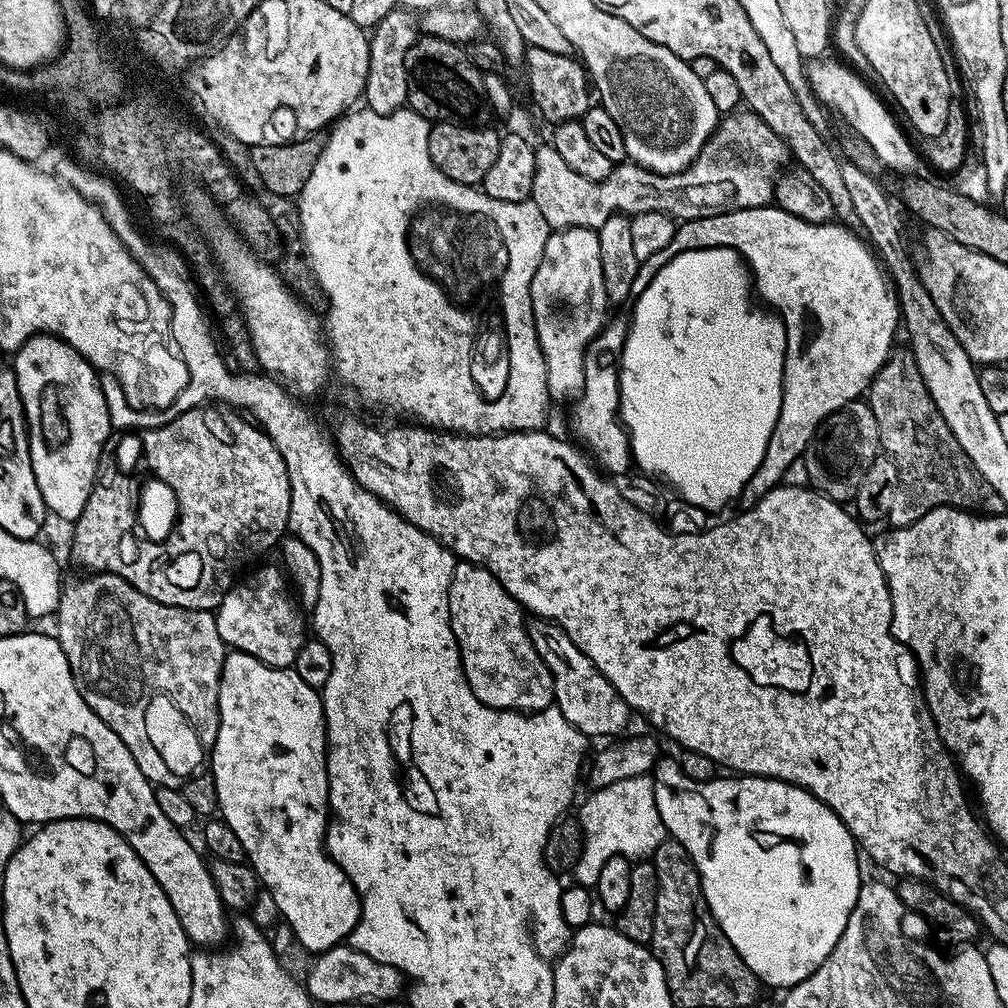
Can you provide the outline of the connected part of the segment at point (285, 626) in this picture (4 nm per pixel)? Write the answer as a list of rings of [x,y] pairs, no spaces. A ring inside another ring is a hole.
[[[260,568],[253,576],[233,583],[214,615],[218,634],[229,649],[250,654],[275,668],[292,668],[306,639],[306,616],[290,595],[285,573],[276,568]]]

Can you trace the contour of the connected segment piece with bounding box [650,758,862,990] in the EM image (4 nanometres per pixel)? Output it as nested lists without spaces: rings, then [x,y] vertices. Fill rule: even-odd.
[[[657,759],[656,767],[650,773],[654,782],[654,802],[658,802],[658,814],[662,814],[664,831],[671,839],[676,840],[686,850],[692,859],[692,865],[700,875],[700,885],[704,891],[704,897],[708,903],[708,909],[716,924],[726,934],[726,938],[738,950],[742,962],[750,966],[750,970],[756,975],[761,985],[773,984],[779,990],[787,990],[792,985],[802,982],[822,962],[826,962],[828,955],[834,950],[838,938],[842,938],[842,930],[846,930],[846,922],[854,910],[854,902],[858,902],[858,894],[862,877],[860,877],[860,864],[856,861],[858,856],[858,845],[852,839],[850,830],[834,815],[825,804],[815,799],[811,792],[798,790],[795,784],[786,784],[780,780],[773,780],[770,776],[750,776],[747,774],[728,774],[728,777],[708,780],[706,782],[694,782],[686,778],[679,759],[664,760]]]

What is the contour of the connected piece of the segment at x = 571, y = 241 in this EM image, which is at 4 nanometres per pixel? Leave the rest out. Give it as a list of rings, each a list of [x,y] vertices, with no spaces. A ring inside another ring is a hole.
[[[561,228],[549,231],[538,270],[530,286],[530,302],[540,349],[546,362],[548,394],[553,401],[568,400],[584,391],[586,350],[601,332],[610,311],[598,231],[591,228]]]

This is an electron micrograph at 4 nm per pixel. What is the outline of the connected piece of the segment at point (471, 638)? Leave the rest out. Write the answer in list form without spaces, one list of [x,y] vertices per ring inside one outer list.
[[[457,563],[448,591],[448,609],[466,682],[482,703],[491,708],[507,708],[513,712],[527,713],[541,712],[543,708],[553,707],[552,675],[546,662],[542,662],[538,650],[534,650],[530,642],[525,613],[516,603],[516,599],[494,578],[494,574],[477,564]]]

